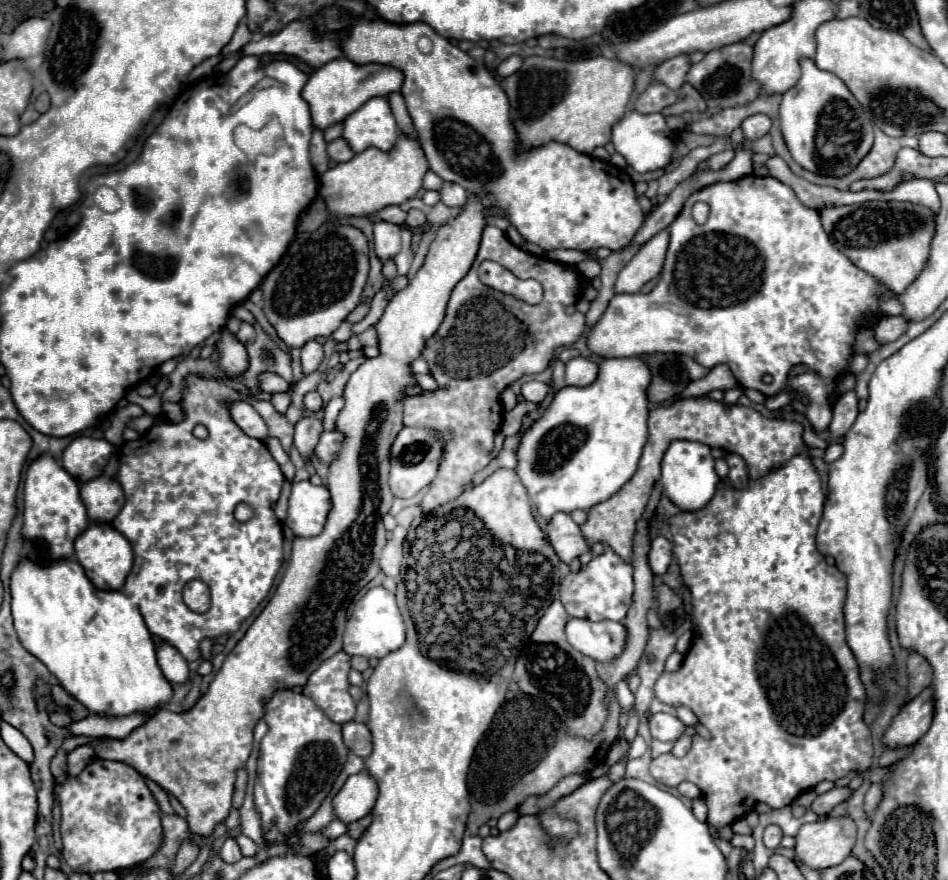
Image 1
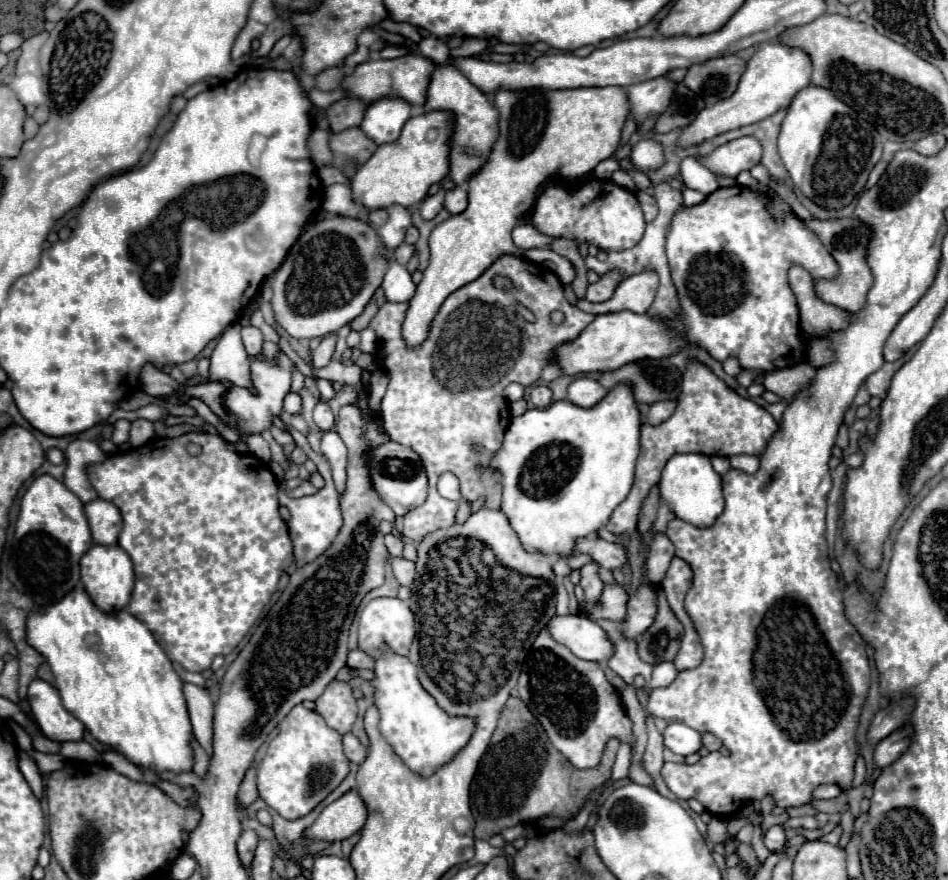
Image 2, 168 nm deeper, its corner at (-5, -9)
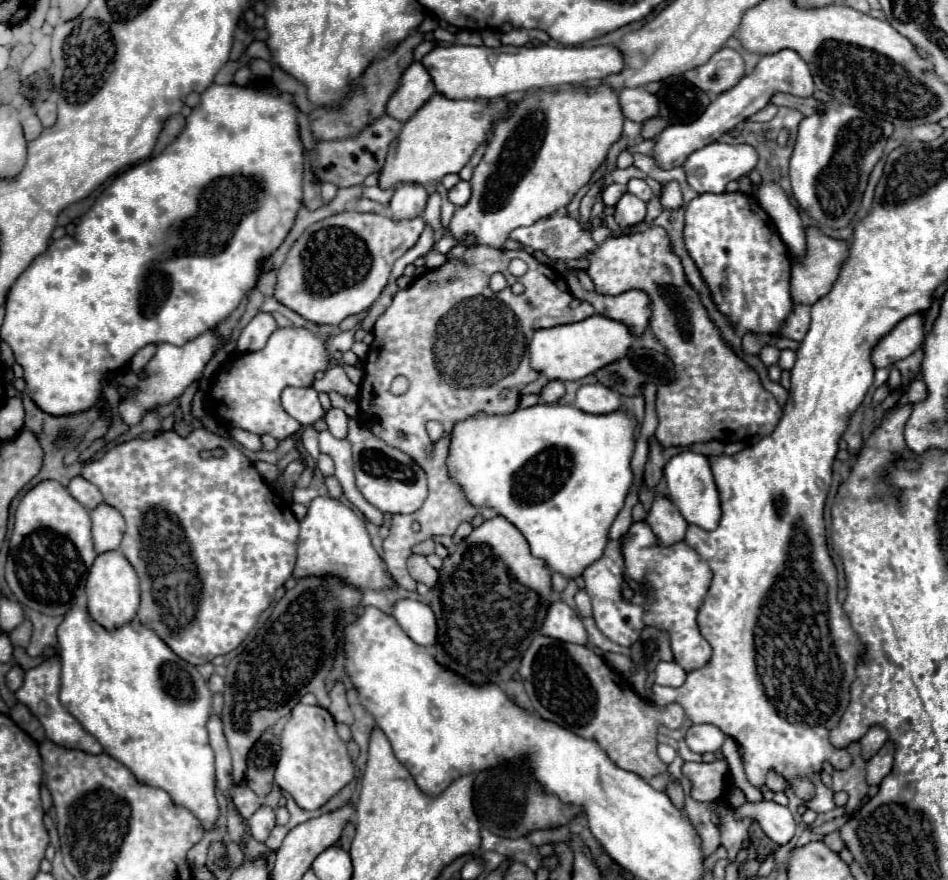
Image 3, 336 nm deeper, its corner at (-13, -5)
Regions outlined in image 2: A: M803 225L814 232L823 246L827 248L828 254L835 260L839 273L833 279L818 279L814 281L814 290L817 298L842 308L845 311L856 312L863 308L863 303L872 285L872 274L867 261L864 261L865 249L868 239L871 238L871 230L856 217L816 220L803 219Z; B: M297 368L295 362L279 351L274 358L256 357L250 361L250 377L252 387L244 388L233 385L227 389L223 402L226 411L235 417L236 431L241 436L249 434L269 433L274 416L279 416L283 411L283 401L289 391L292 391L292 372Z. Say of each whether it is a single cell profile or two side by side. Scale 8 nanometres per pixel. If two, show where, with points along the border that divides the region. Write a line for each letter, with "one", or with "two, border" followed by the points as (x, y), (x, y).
A: one
B: one

